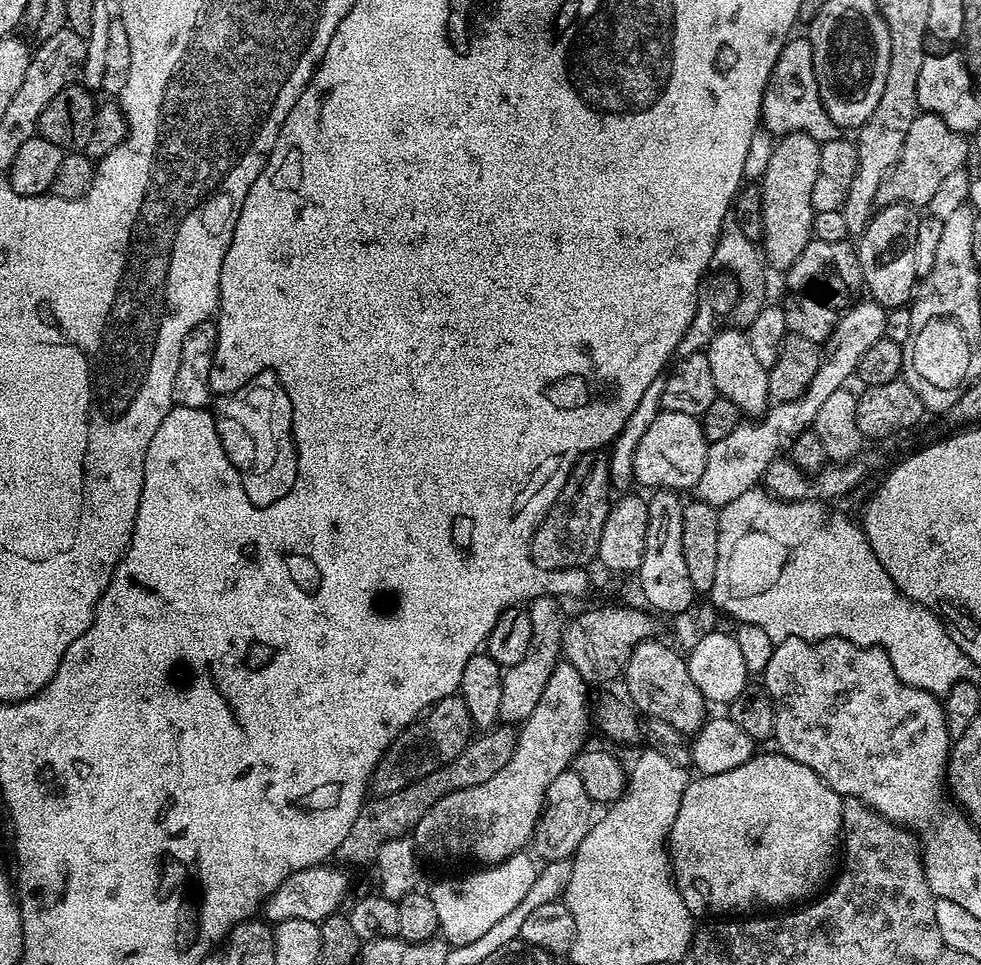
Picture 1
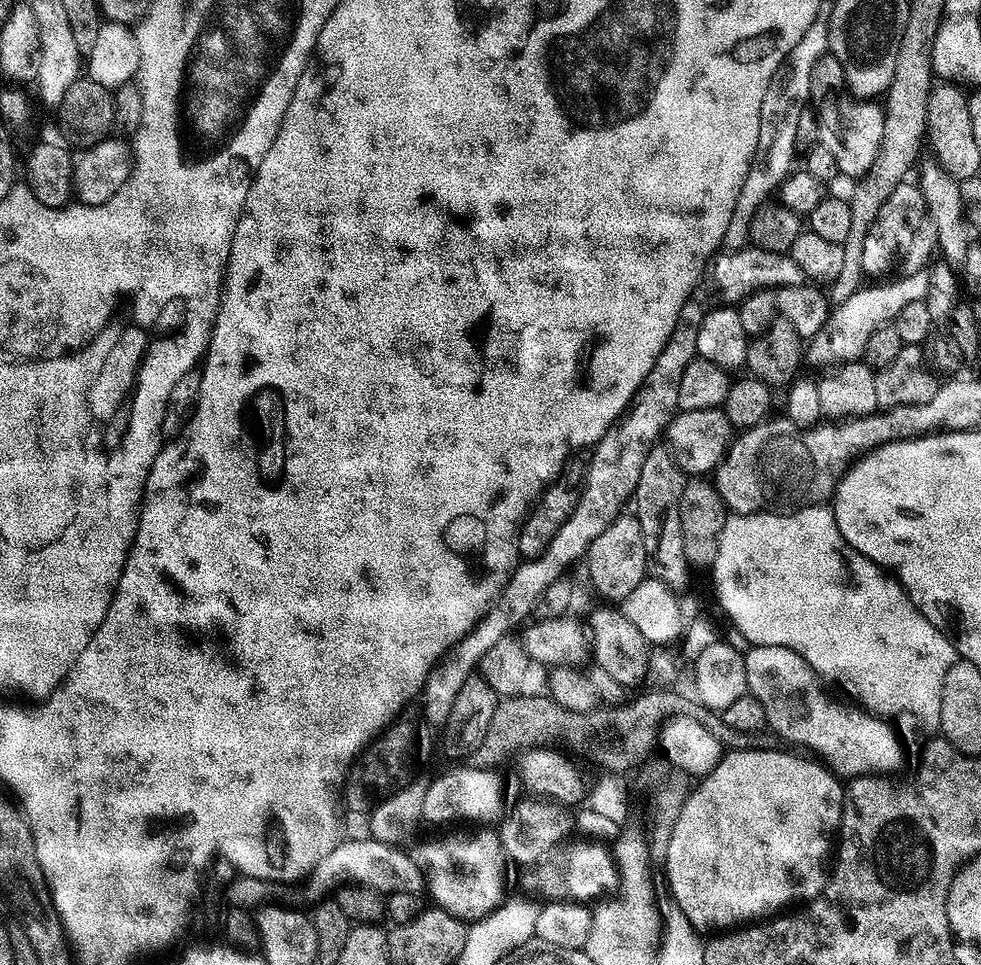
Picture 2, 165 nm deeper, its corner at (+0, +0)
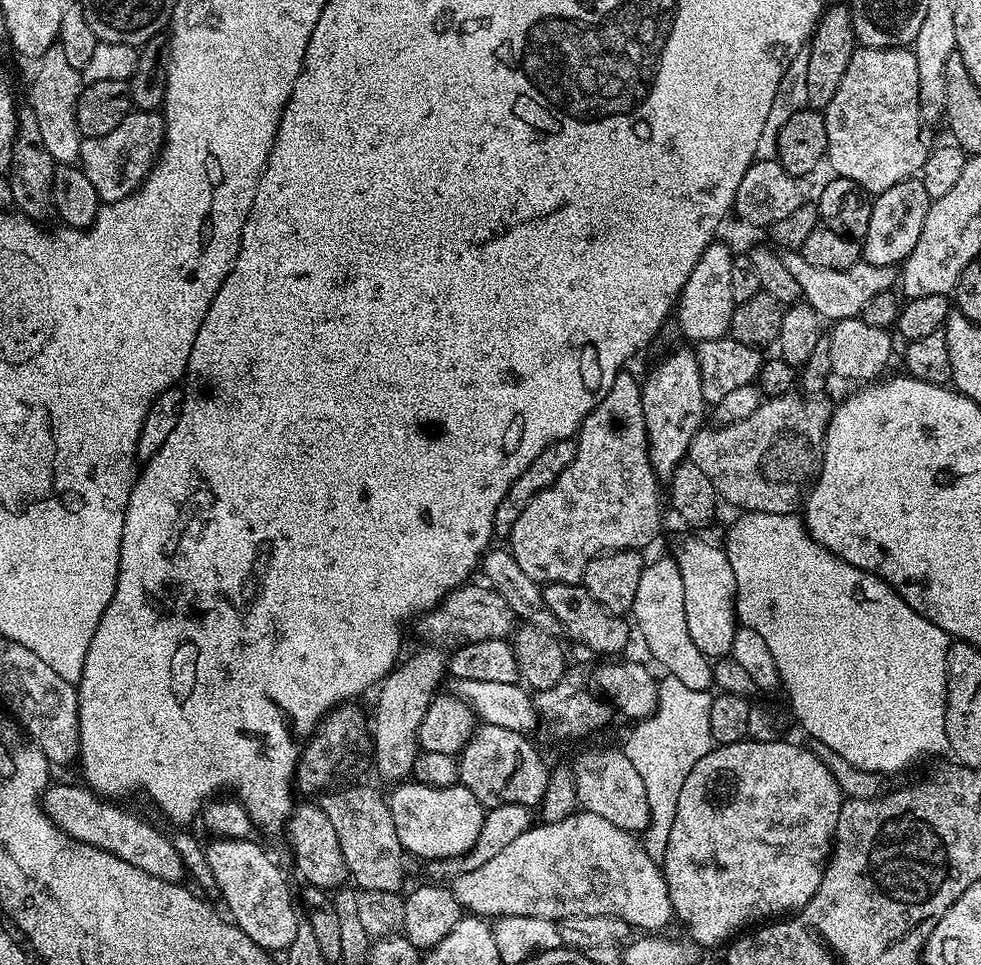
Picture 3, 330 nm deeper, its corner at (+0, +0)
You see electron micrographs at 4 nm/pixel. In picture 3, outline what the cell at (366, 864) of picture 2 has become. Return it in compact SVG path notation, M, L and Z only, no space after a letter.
M577 810L553 824L540 822L528 828L478 870L458 874L450 881L450 889L461 909L481 918L525 916L559 922L571 916L616 916L637 929L648 928L644 930L658 930L654 928L664 928L674 920L661 865L647 856L633 833L585 810Z

